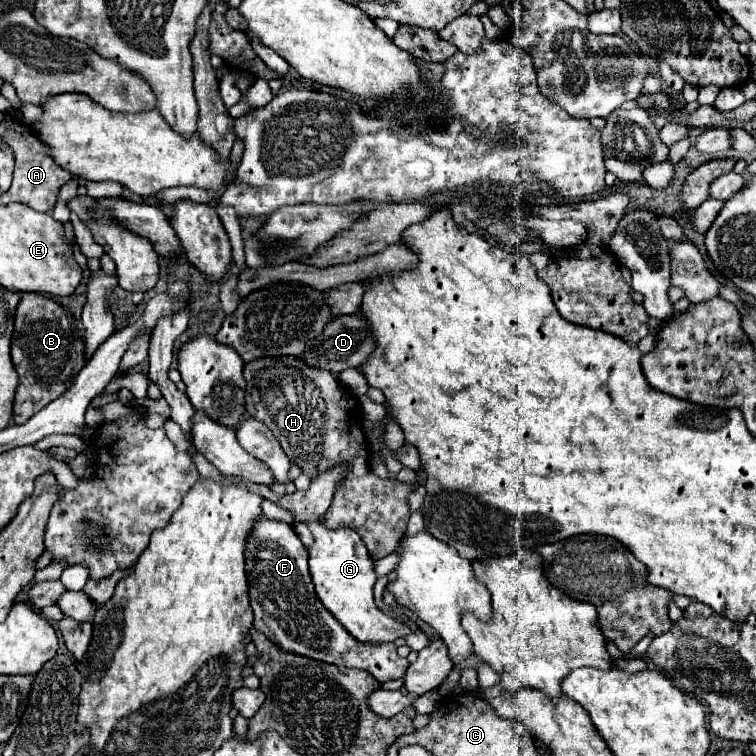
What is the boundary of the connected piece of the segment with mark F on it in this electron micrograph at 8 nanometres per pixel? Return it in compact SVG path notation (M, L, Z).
M261 516L247 538L245 572L249 584L249 600L255 614L253 628L263 632L273 644L285 652L303 654L319 662L347 666L369 672L379 684L401 678L407 672L407 658L397 656L395 644L361 644L349 636L349 632L327 612L315 594L309 568L309 552L301 544L293 526L279 520Z

